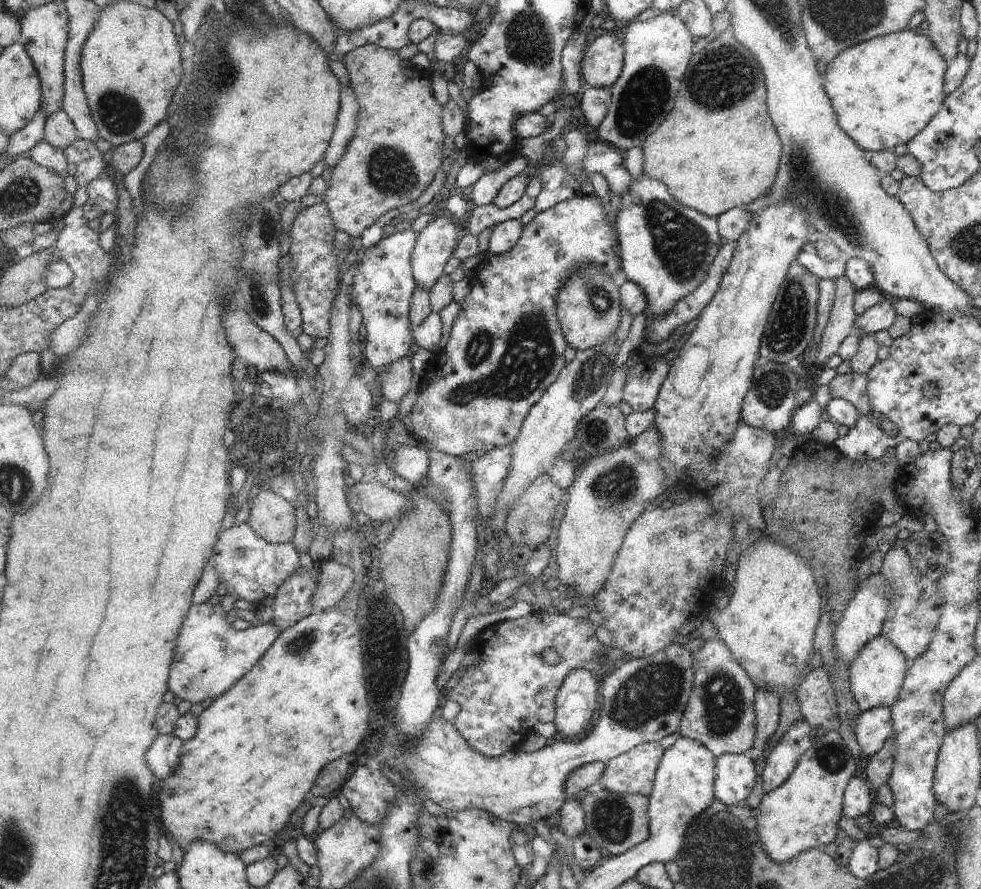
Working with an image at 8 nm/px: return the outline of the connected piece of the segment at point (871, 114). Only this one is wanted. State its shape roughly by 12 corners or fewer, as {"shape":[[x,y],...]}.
{"shape":[[908,28],[840,52],[823,89],[864,151],[906,146],[947,70]]}

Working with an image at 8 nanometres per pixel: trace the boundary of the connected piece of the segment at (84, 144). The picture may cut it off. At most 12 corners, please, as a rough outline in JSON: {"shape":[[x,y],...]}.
{"shape":[[79,138],[65,151],[79,186],[104,176],[107,163],[95,142]]}

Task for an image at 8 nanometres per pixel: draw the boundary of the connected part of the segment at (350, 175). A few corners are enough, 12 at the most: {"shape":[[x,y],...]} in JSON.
{"shape":[[342,60],[360,128],[324,193],[360,238],[409,209],[450,151],[428,71]]}

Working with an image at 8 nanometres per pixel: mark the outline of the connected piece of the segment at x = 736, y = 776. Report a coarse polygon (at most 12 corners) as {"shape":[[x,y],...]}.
{"shape":[[747,753],[716,760],[716,798],[744,804],[756,786]]}

